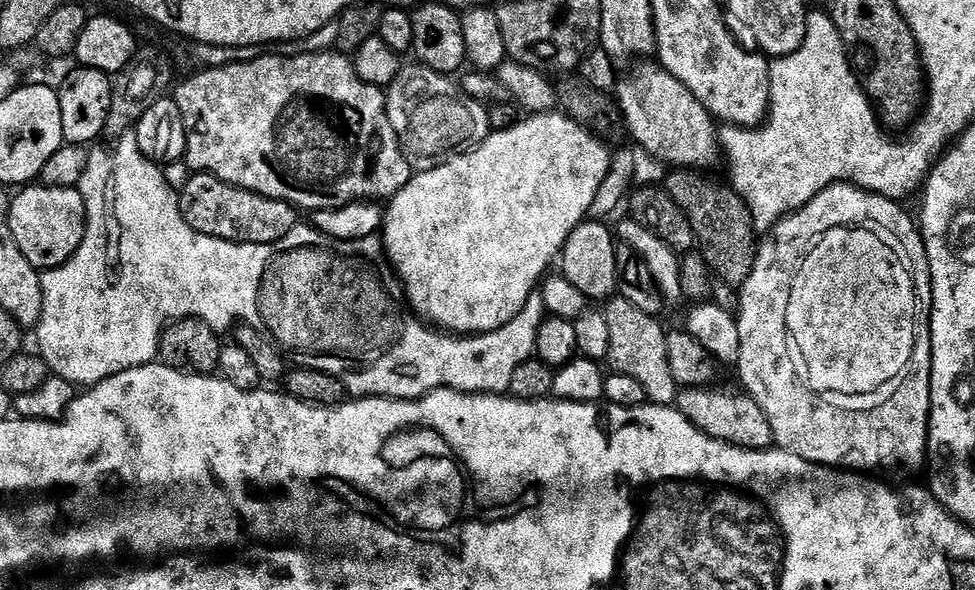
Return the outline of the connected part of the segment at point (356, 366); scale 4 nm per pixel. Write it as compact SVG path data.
M300 222L284 236L282 246L278 248L282 254L274 256L274 260L278 260L280 266L278 278L282 278L282 284L286 286L282 298L288 300L288 316L264 316L263 327L281 349L293 348L296 352L309 352L312 356L349 360L352 369L346 380L349 385L356 384L360 391L357 393L417 400L443 385L473 394L504 394L510 389L514 370L518 370L522 362L533 359L538 330L546 318L543 295L534 294L516 316L511 316L492 332L449 334L429 326L415 311L396 301L399 296L401 299L402 285L395 271L389 267L386 245L379 235L363 236L357 240L336 240L318 232L311 223Z

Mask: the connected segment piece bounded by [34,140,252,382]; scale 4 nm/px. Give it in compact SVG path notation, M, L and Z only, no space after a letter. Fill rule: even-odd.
M118 140L115 142L119 144L120 152L115 152L112 146L93 147L89 151L88 165L78 185L80 193L84 196L88 215L88 225L84 231L84 237L76 253L66 263L57 264L48 269L52 274L52 284L56 284L56 296L60 296L60 272L64 272L64 288L68 288L68 292L64 292L64 300L72 300L72 304L60 304L60 300L56 300L56 296L48 296L48 288L42 288L42 310L39 320L34 325L37 344L35 347L43 357L44 364L55 375L63 376L69 382L75 382L75 380L92 382L101 374L111 374L133 364L151 361L157 355L160 347L160 333L164 331L166 322L173 318L195 316L206 321L211 328L224 330L224 284L236 284L236 280L232 280L232 276L244 276L244 260L246 260L246 254L250 254L250 250L252 250L252 244L249 243L219 240L216 236L207 236L194 231L180 212L180 197L177 189L175 187L172 189L168 185L168 180L164 177L164 168L149 156L144 156L141 149L136 152L139 148L138 142L135 144L132 144L132 140L124 140L124 144ZM136 164L144 164L144 168L152 168L152 172L148 172L148 176L136 176L136 172L140 172L140 168L136 168Z

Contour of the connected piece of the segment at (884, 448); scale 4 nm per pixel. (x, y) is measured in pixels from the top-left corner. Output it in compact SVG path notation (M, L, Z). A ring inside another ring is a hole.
M837 182L822 190L806 206L782 216L771 230L763 233L756 250L754 270L750 270L750 278L738 289L738 334L740 335L740 380L744 383L743 391L762 406L766 418L772 427L773 441L779 447L787 449L809 460L812 464L832 468L861 468L864 474L880 474L876 472L920 472L925 471L928 458L928 415L932 409L932 327L931 313L920 311L917 316L856 316L856 308L852 308L852 316L832 316L832 308L816 308L816 316L790 316L790 302L796 290L798 278L802 276L808 260L812 254L822 246L828 234L836 230L868 230L868 234L875 232L916 232L917 221L912 220L900 209L901 205L895 200L887 200L877 192L868 192L865 188L858 188L851 182Z

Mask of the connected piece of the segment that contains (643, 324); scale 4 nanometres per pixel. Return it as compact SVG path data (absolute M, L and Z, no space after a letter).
M612 298L603 305L603 323L608 323L608 356L612 359L612 368L618 372L626 372L642 382L642 390L646 390L648 400L654 404L675 405L678 385L671 373L670 358L667 357L668 332L648 312L643 312L632 300L616 300Z

